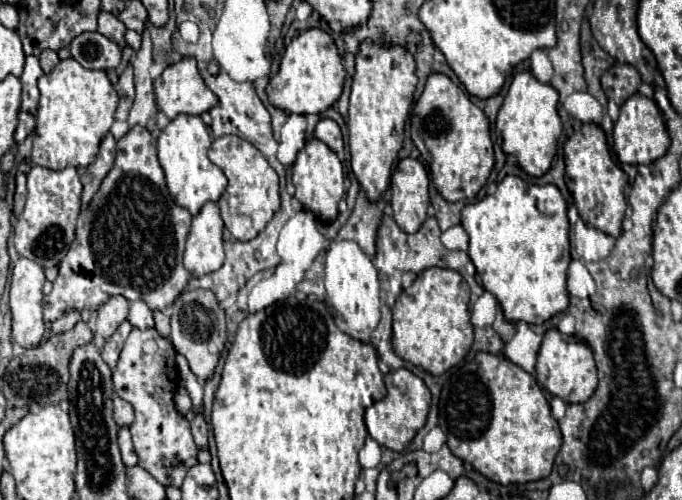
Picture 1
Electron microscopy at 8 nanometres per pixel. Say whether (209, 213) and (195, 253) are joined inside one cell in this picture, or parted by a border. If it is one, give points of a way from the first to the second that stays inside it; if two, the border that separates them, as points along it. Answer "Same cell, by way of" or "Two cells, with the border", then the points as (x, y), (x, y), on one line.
Same cell, by way of (202, 233)

